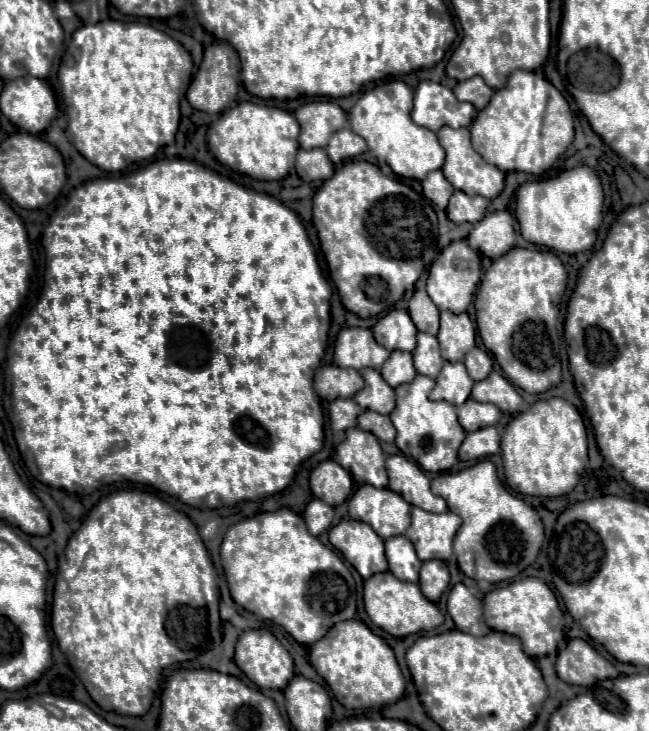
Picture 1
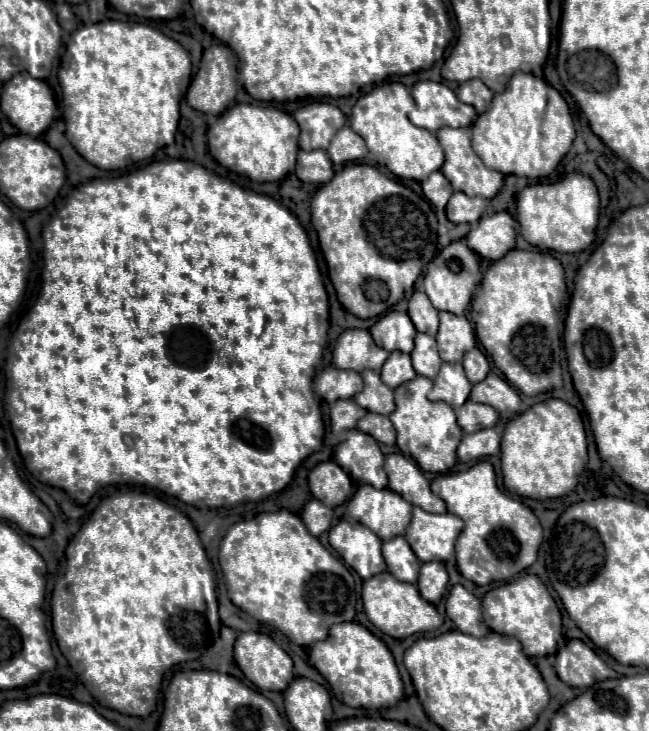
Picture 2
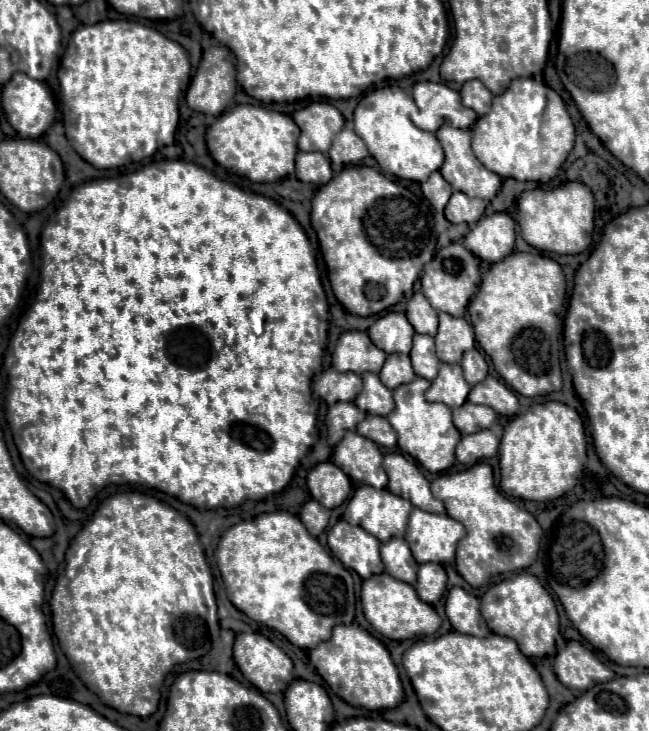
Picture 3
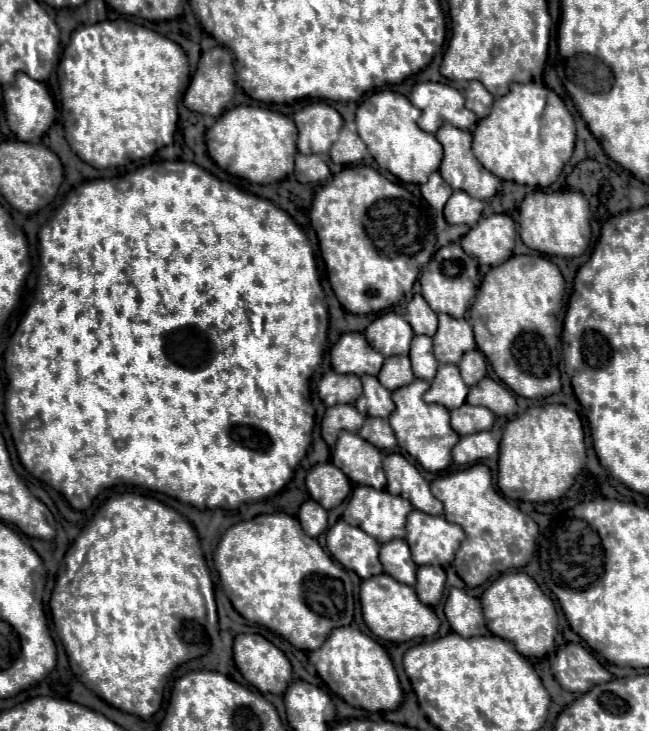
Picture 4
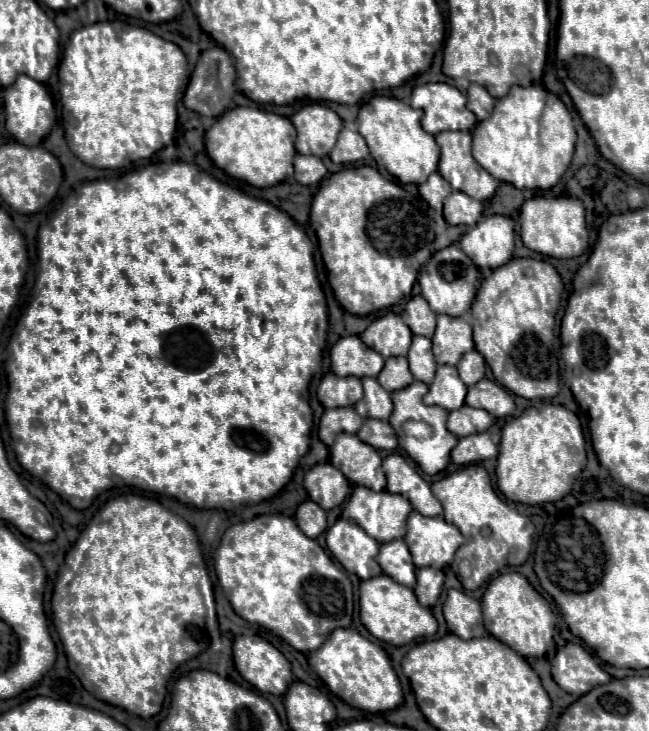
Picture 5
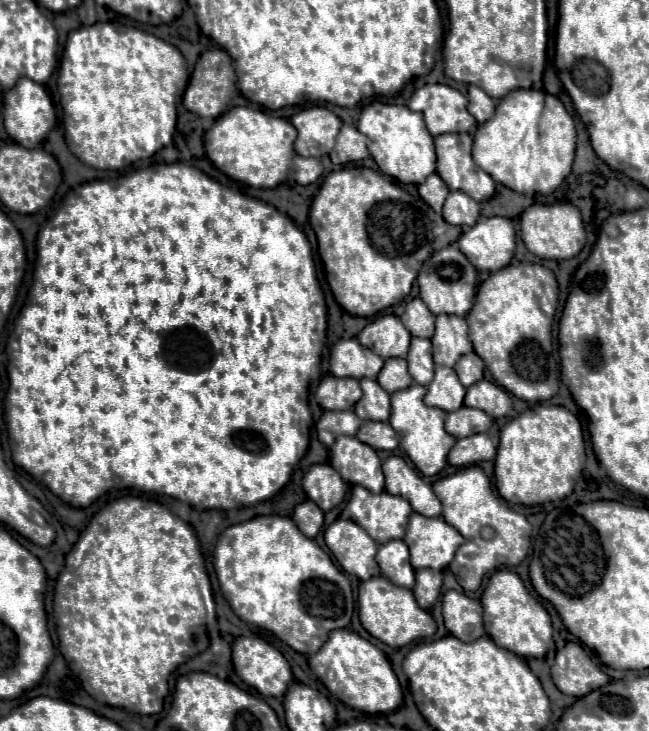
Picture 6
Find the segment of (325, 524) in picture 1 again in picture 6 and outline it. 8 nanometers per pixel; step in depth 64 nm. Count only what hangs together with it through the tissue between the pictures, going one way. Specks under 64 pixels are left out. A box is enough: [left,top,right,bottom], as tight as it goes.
[292,500,324,538]

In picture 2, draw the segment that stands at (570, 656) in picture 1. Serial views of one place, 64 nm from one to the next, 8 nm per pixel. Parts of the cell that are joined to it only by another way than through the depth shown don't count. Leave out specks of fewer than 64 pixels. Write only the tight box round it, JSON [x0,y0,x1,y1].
[556,640,618,688]

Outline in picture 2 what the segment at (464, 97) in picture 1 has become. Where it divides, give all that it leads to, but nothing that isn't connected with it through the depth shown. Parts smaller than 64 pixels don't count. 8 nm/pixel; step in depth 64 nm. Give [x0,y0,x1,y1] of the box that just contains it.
[456,80,492,114]

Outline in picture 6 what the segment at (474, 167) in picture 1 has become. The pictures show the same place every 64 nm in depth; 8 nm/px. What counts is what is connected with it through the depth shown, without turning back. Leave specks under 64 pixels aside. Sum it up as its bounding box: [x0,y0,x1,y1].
[434,134,494,202]

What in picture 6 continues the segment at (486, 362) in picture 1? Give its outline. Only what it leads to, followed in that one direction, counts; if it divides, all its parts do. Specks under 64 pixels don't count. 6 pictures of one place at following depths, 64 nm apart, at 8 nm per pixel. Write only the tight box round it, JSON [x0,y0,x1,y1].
[454,352,484,388]

